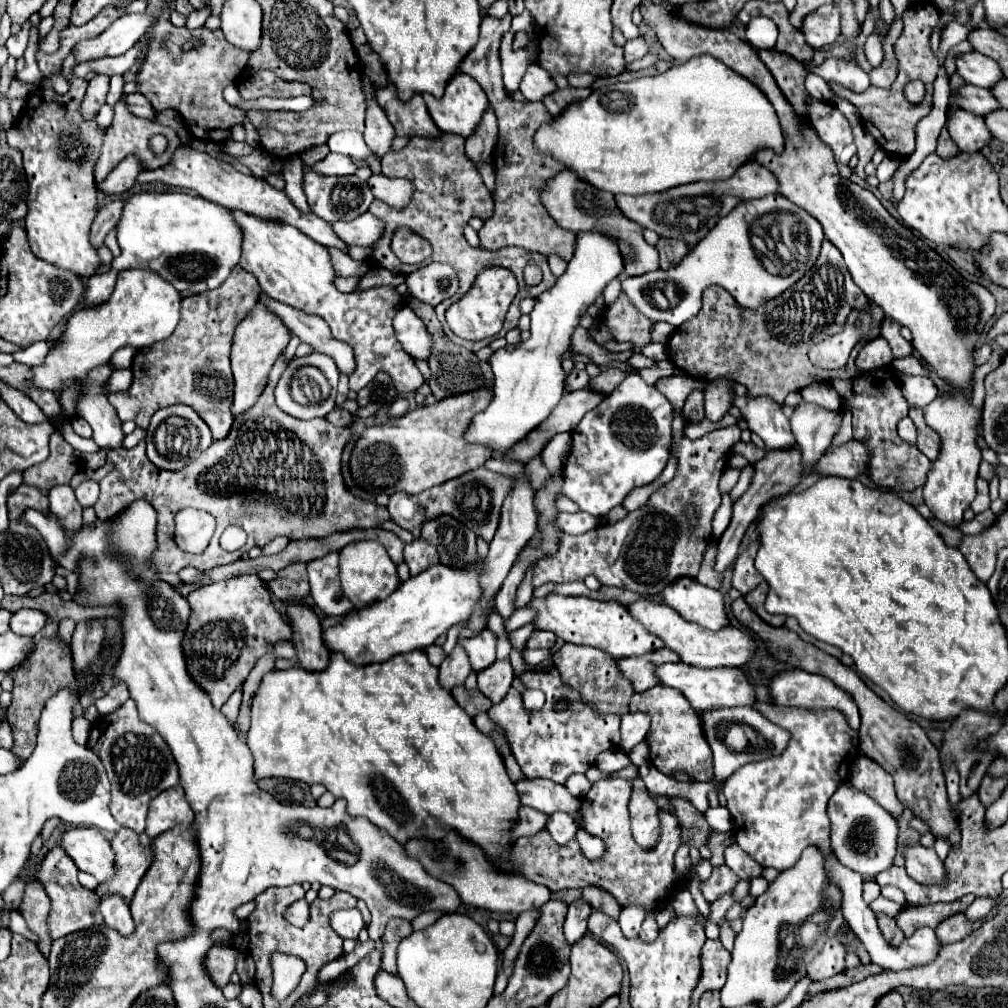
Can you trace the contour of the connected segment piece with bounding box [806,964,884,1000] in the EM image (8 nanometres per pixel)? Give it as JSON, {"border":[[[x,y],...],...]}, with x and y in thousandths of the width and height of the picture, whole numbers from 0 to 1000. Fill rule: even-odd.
{"border":[[[853,956],[853,958],[845,960],[845,962],[837,962],[833,966],[827,966],[825,970],[819,970],[815,974],[806,974],[802,984],[800,984],[800,992],[804,992],[806,988],[810,988],[813,984],[823,984],[823,982],[839,980],[839,978],[843,978],[847,974],[853,974],[853,972],[857,972],[857,970],[861,970],[865,966],[873,966],[873,964],[877,964],[877,960],[871,960],[869,956],[861,956],[861,958]]]}

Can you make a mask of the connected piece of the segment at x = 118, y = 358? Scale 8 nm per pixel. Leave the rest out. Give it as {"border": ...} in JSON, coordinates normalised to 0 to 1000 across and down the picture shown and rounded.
{"border":[[[119,345],[111,355],[109,355],[109,363],[113,363],[113,367],[121,367],[121,365],[129,365],[131,355],[133,355],[133,345]]]}

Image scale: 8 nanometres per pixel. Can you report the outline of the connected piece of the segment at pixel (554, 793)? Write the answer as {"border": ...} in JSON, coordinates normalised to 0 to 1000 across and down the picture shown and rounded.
{"border":[[[534,772],[534,774],[518,774],[512,778],[512,782],[520,800],[526,800],[540,808],[560,806],[569,812],[573,821],[577,821],[577,815],[573,813],[573,802],[577,794],[567,790],[560,780],[550,778],[542,772]]]}

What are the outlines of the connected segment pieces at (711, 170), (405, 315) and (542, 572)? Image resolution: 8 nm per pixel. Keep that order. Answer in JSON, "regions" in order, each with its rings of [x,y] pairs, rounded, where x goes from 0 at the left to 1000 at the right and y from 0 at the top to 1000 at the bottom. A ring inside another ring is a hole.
{"regions":[[[[698,54],[698,56],[688,56],[681,63],[671,63],[665,69],[661,69],[659,73],[655,73],[655,75],[631,77],[631,79],[625,79],[625,81],[611,81],[611,83],[605,83],[605,85],[599,85],[599,87],[587,91],[579,101],[573,101],[573,103],[563,105],[562,111],[558,111],[552,119],[548,119],[546,123],[540,123],[532,131],[530,143],[532,143],[532,147],[536,151],[542,151],[542,153],[550,155],[558,163],[562,163],[567,171],[571,171],[577,179],[581,179],[583,183],[591,185],[593,188],[601,188],[601,190],[607,190],[607,192],[627,192],[627,194],[633,194],[633,192],[659,190],[659,188],[665,188],[669,185],[677,185],[677,183],[685,183],[685,181],[692,181],[692,179],[720,179],[736,163],[740,163],[742,159],[746,159],[754,149],[764,147],[768,151],[776,151],[776,147],[778,147],[778,135],[776,135],[776,127],[774,127],[772,115],[768,111],[768,105],[752,89],[752,85],[748,85],[738,75],[728,73],[728,69],[724,69],[720,63],[716,63],[708,56]]],[[[397,306],[391,313],[391,329],[401,349],[411,357],[423,357],[429,351],[429,333],[425,331],[421,319],[405,306]]],[[[732,421],[722,423],[722,425],[714,425],[708,427],[704,431],[698,431],[692,437],[683,437],[681,433],[677,433],[675,438],[667,438],[667,450],[673,454],[673,464],[671,464],[671,472],[663,478],[657,480],[653,486],[649,486],[649,490],[645,490],[643,498],[625,508],[619,516],[609,518],[609,520],[595,520],[589,526],[575,530],[575,532],[567,532],[567,530],[558,530],[556,534],[556,546],[550,554],[544,556],[536,556],[534,562],[528,567],[528,580],[533,583],[544,577],[560,578],[568,576],[578,576],[581,571],[591,571],[591,573],[599,573],[601,581],[611,581],[611,583],[621,583],[627,587],[643,587],[643,589],[653,589],[657,587],[657,583],[661,583],[663,579],[667,579],[673,573],[690,573],[694,560],[696,560],[696,552],[700,548],[704,530],[706,530],[706,512],[710,508],[710,504],[714,502],[714,488],[712,488],[712,476],[716,472],[716,468],[720,466],[722,460],[722,452],[724,446],[728,444],[728,440],[734,437],[734,425]],[[688,502],[690,504],[690,524],[687,524],[683,520],[681,514],[681,506]]]]}

